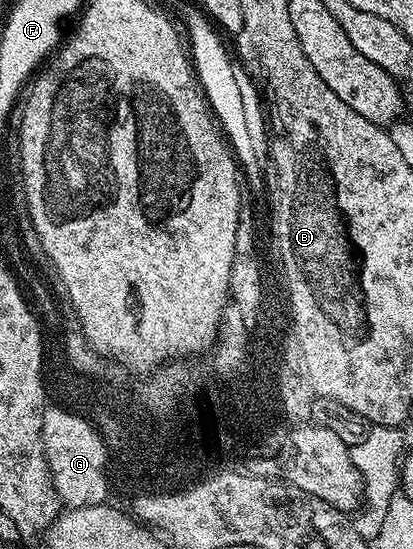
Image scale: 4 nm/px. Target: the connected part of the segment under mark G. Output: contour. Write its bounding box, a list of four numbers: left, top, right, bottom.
[43,407,109,509]

